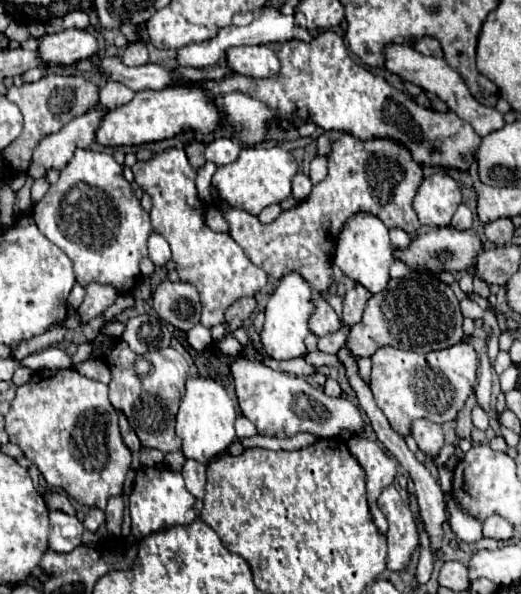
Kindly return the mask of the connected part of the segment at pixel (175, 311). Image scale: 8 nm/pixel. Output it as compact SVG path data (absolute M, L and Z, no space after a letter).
M162 281L152 295L154 311L160 319L182 331L190 331L200 321L200 297L196 287L188 283Z

